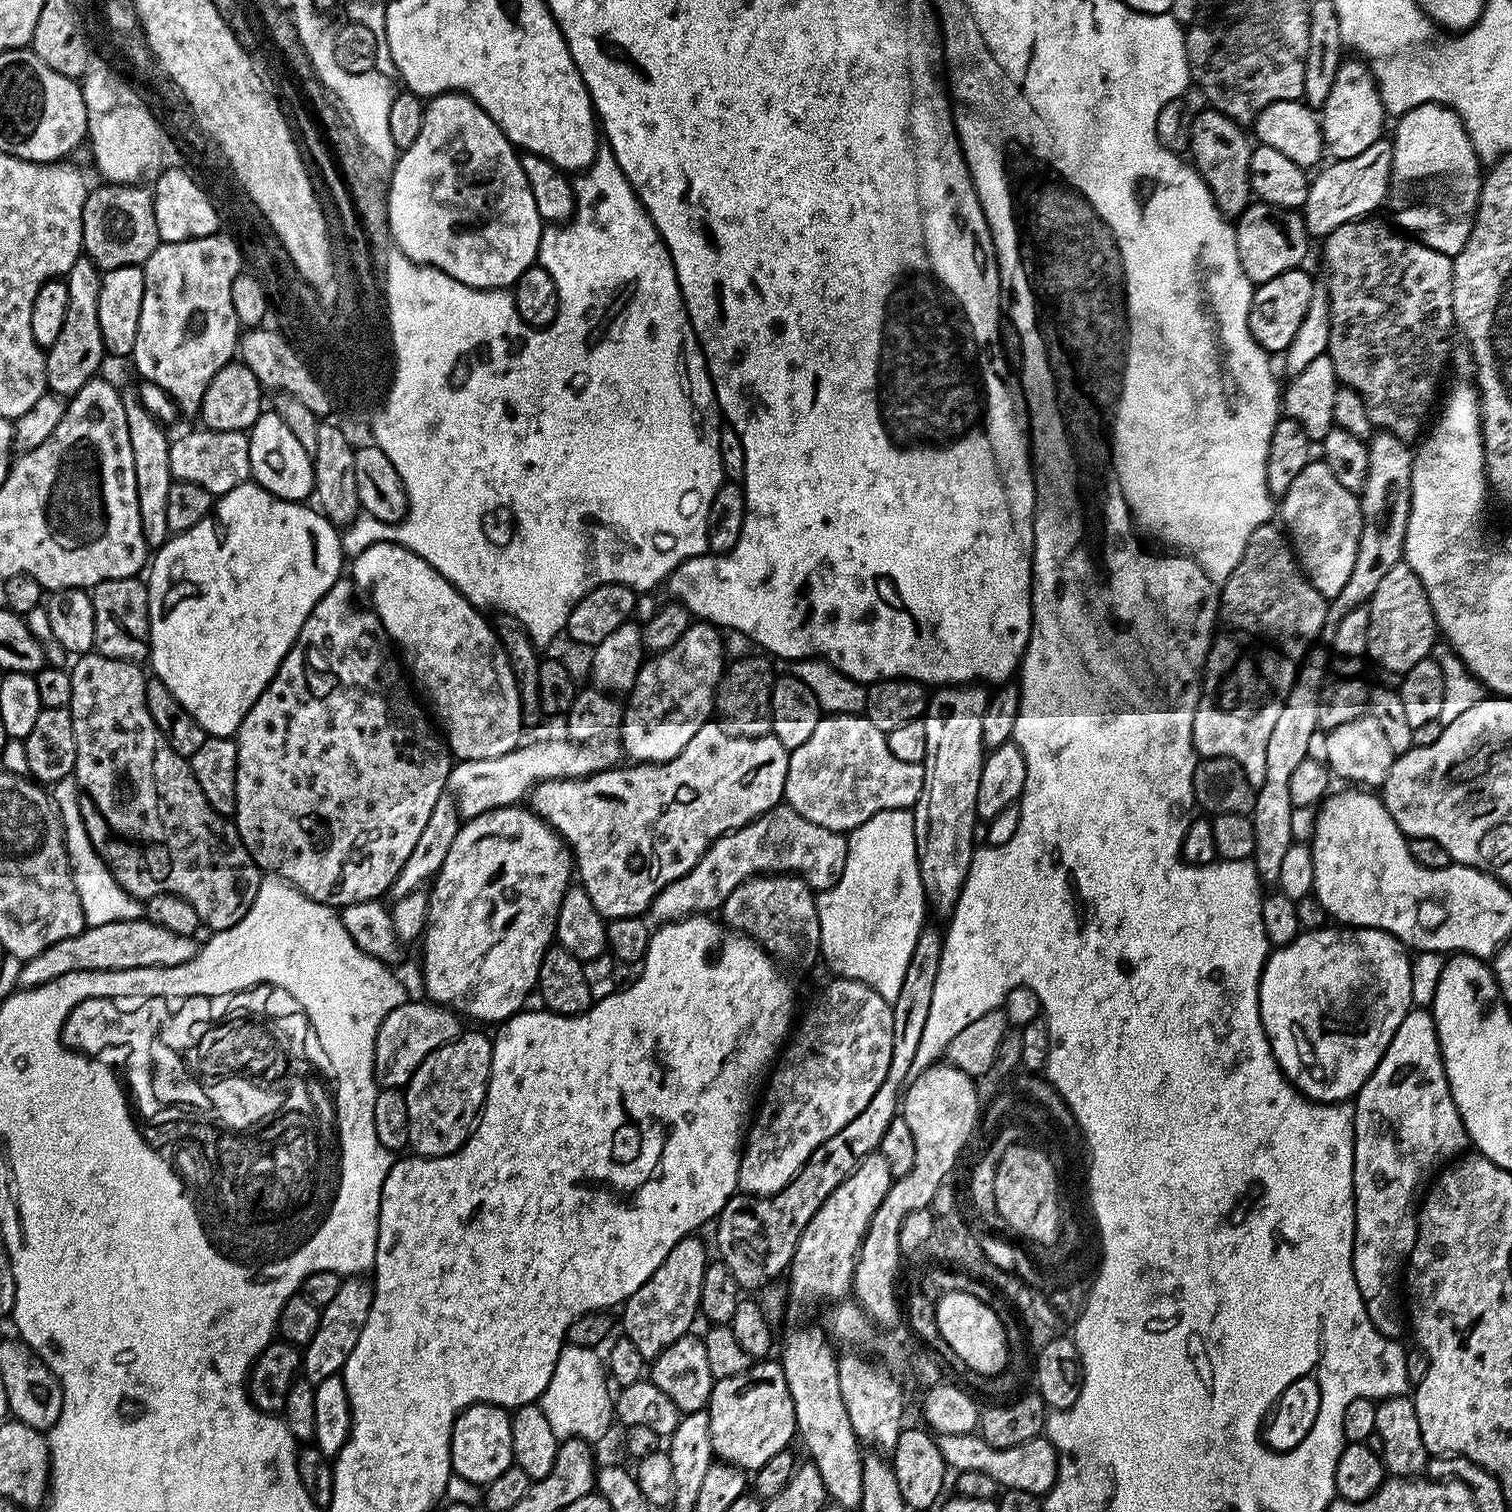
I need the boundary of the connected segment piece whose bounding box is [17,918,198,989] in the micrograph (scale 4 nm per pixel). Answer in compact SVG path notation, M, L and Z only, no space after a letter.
M143 918L134 920L102 920L85 927L83 932L74 934L74 938L62 938L62 942L54 942L54 946L46 946L42 954L23 961L21 973L18 974L18 985L21 989L37 988L46 982L54 982L54 978L62 978L62 974L75 972L117 972L118 970L138 970L139 968L182 968L195 961L198 945L191 936L174 934L164 926L154 926L154 922Z

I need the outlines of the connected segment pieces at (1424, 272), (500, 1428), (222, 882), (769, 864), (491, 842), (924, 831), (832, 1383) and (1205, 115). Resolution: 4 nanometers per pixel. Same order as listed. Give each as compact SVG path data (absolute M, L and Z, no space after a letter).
M1369 214L1359 220L1351 220L1323 237L1330 318L1326 355L1334 366L1337 381L1345 388L1353 388L1362 398L1373 426L1394 434L1399 440L1412 442L1429 423L1428 411L1436 400L1444 367L1450 364L1448 335L1454 332L1452 256L1409 238L1403 231L1378 217Z
M471 1404L452 1422L452 1471L470 1482L487 1486L502 1474L502 1470L513 1467L512 1418L509 1409L499 1404Z
M93 650L75 657L76 665L71 665L72 674L72 703L70 711L74 722L74 742L76 743L76 771L74 779L80 787L80 809L82 810L82 822L86 826L86 834L90 834L90 842L94 850L103 858L104 864L114 874L118 886L126 890L137 900L143 902L154 898L154 894L178 894L178 898L186 898L202 924L212 928L213 933L229 930L245 918L246 912L254 904L254 898L258 894L259 884L262 879L262 870L254 862L250 850L242 842L235 823L229 817L218 814L210 802L206 802L206 794L202 794L202 786L198 786L198 778L194 778L191 763L185 757L180 756L171 746L170 742L158 730L154 718L150 718L150 710L146 706L146 686L144 681L146 673L139 663L131 660L115 660L109 656L101 656Z
M777 806L756 820L751 820L746 826L727 832L725 836L715 840L708 848L708 852L702 854L702 858L686 875L670 882L670 886L666 886L656 895L652 900L650 916L653 921L656 919L656 922L675 922L684 920L688 916L708 914L713 910L719 910L726 902L726 898L734 894L737 886L746 882L751 876L791 874L801 876L814 890L832 888L838 882L838 878L842 878L847 853L848 836L845 833L831 832L822 826L814 826L814 822L806 822L806 818L802 818L802 814L798 814L793 808Z
M513 806L511 808L495 808L486 814L465 819L461 823L454 843L446 854L446 862L442 862L440 871L436 873L428 892L428 926L424 929L422 943L424 943L424 992L433 1004L443 1004L461 1017L469 1016L472 1020L497 1020L503 1022L516 1015L525 1007L528 995L533 995L537 987L536 979L540 973L540 963L553 947L556 935L556 919L558 906L574 880L574 857L571 848L564 842L542 817L537 816L528 806Z
M940 686L931 693L928 702L928 711L923 717L926 726L926 758L924 759L924 789L918 798L918 802L911 809L914 818L914 842L916 843L916 857L918 858L918 870L922 878L922 886L924 887L924 898L929 909L932 908L938 915L943 918L951 917L953 910L956 909L958 898L962 894L962 886L968 877L970 870L970 862L974 851L974 826L978 823L976 814L976 803L978 802L978 778L982 778L982 766L986 749L984 739L982 738L982 714L986 714L986 706L988 705L989 693L983 692L980 686Z
M820 1328L794 1329L784 1340L782 1365L793 1398L796 1431L812 1455L809 1456L811 1463L816 1465L818 1474L822 1474L829 1497L845 1510L856 1510L862 1502L863 1492L862 1444L850 1426L846 1406L842 1406L842 1390L838 1390L837 1353L832 1353L833 1345L826 1339L825 1329Z
M1205 107L1205 112L1196 112L1192 118L1192 146L1190 149L1194 167L1206 182L1218 210L1229 218L1238 218L1253 199L1250 182L1250 154L1253 145L1243 127L1215 108Z

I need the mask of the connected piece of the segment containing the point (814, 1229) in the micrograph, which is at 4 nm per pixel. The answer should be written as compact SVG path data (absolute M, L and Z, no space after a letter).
M878 1150L870 1152L859 1157L854 1171L826 1198L826 1202L822 1202L806 1230L802 1230L802 1238L786 1273L794 1303L839 1302L852 1292L852 1275L860 1243L864 1241L870 1218L874 1218L874 1210L882 1206L882 1198L886 1198L892 1189L893 1179L886 1158L882 1158Z

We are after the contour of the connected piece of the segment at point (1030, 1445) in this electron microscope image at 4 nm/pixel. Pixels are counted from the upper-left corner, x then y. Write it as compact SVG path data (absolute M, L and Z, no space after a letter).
M979 1434L941 1435L938 1440L940 1453L945 1465L962 1471L981 1471L990 1475L1001 1489L1026 1490L1030 1494L1043 1497L1054 1486L1058 1474L1058 1453L1055 1446L1048 1441L1047 1435L1041 1434L1026 1442L1018 1442L1018 1446L995 1448L990 1446Z

